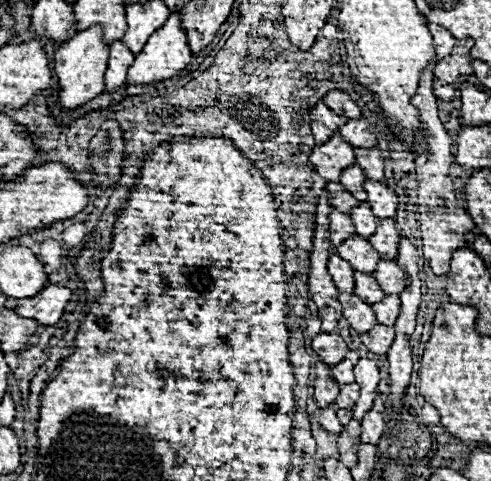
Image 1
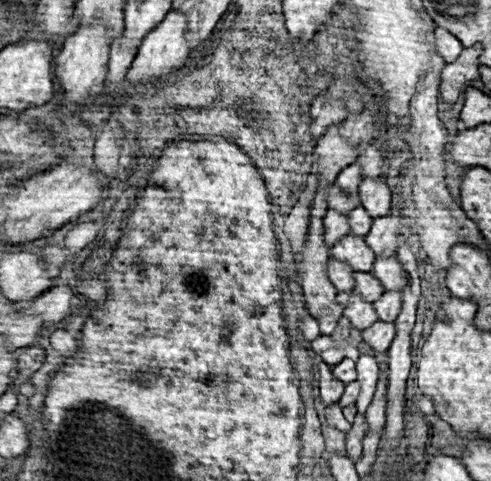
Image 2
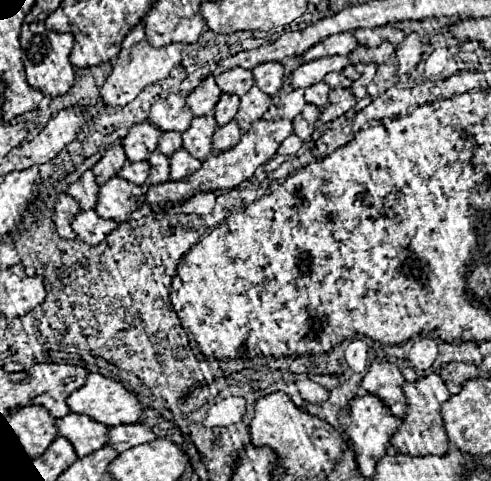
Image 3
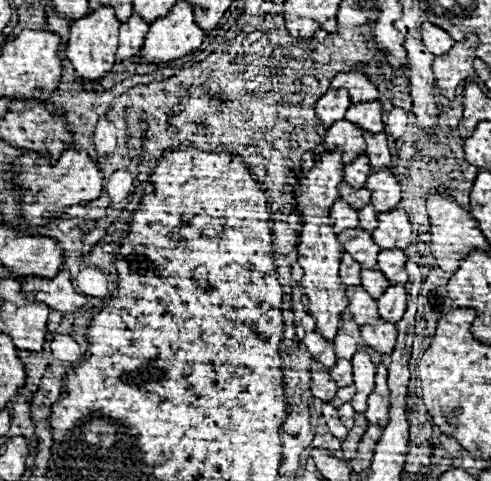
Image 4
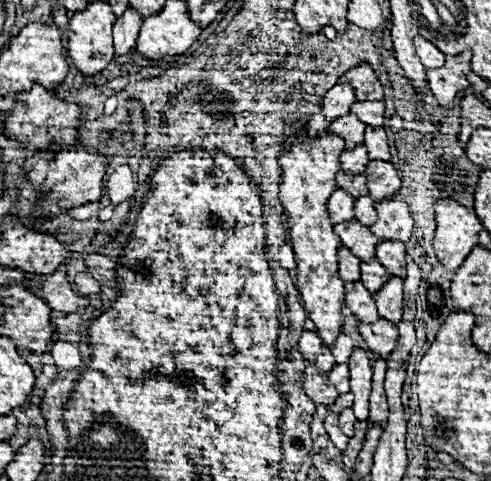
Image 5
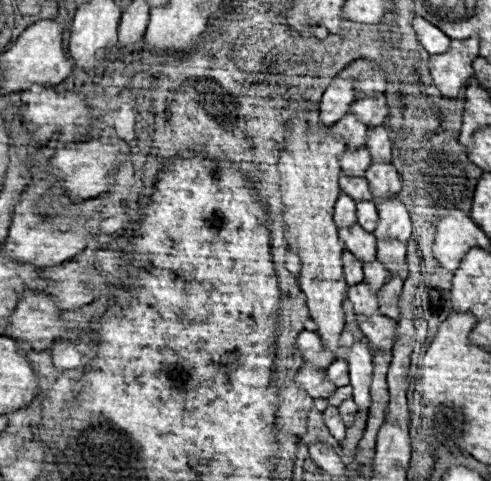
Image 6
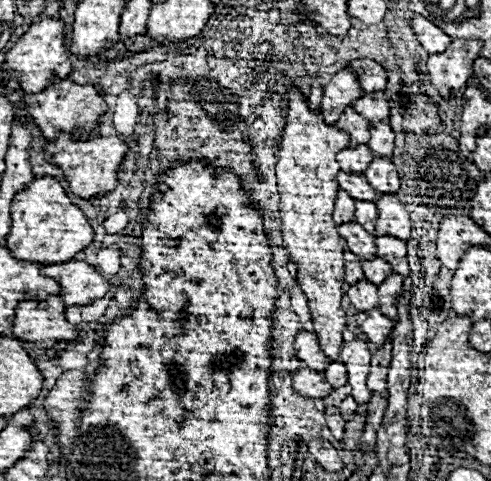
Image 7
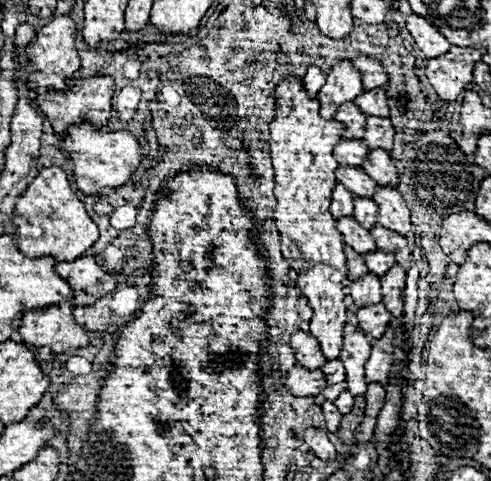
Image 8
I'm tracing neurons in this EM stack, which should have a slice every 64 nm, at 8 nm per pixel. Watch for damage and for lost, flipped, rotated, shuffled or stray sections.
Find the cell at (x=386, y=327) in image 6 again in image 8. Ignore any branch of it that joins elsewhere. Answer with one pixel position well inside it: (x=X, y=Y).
(x=374, y=319)

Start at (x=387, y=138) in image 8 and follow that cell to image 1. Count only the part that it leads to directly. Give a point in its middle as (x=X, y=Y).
(x=372, y=162)

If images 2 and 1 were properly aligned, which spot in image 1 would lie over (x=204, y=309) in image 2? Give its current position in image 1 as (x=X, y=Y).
(x=204, y=307)

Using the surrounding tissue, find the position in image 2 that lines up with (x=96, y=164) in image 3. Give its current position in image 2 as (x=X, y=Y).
(x=379, y=144)

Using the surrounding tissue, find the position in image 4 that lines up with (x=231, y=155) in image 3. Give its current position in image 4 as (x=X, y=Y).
(x=328, y=267)

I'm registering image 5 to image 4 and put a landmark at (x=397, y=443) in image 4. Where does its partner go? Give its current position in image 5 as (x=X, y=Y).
(x=394, y=454)

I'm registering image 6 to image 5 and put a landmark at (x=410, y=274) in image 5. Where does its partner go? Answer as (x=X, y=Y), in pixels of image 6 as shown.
(x=410, y=276)

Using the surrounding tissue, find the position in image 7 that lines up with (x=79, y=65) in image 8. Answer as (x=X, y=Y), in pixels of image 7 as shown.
(x=72, y=65)

